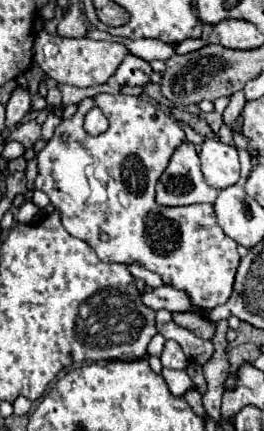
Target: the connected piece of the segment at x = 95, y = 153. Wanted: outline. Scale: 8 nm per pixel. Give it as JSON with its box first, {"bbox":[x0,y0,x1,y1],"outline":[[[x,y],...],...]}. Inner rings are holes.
{"bbox":[35,94,239,310],"outline":[[[97,94],[93,98],[85,98],[83,102],[79,102],[77,114],[69,120],[61,120],[61,124],[55,128],[53,138],[37,154],[35,188],[43,190],[49,196],[51,204],[61,214],[63,228],[71,236],[85,240],[97,252],[99,260],[119,262],[119,264],[139,264],[159,274],[163,284],[187,292],[193,306],[211,310],[219,304],[225,304],[231,298],[235,272],[239,266],[237,242],[223,234],[223,230],[215,220],[215,212],[211,204],[195,204],[183,208],[161,208],[155,204],[153,198],[155,184],[163,174],[163,170],[167,168],[173,150],[181,142],[185,142],[181,124],[173,122],[171,116],[155,108],[151,102],[145,102],[139,96]],[[93,106],[99,106],[105,118],[109,120],[109,128],[99,136],[89,136],[83,128],[83,118]],[[61,134],[69,136],[65,144],[61,142]],[[101,232],[109,234],[107,242],[101,242]]]}

